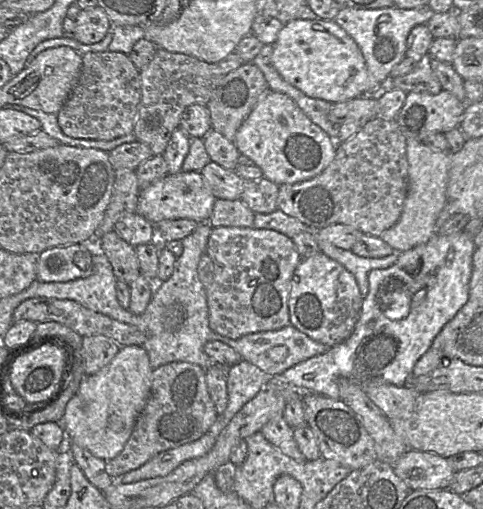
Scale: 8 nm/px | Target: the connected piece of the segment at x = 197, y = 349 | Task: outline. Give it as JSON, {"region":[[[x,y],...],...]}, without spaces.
{"region":[[[209,309],[207,311],[207,328],[204,324],[191,327],[186,323],[182,330],[164,330],[159,335],[149,336],[144,342],[152,369],[172,362],[188,362],[199,365],[204,370],[217,364],[205,351],[204,346],[209,341],[221,341],[228,345],[228,341],[212,334],[208,327]]]}

